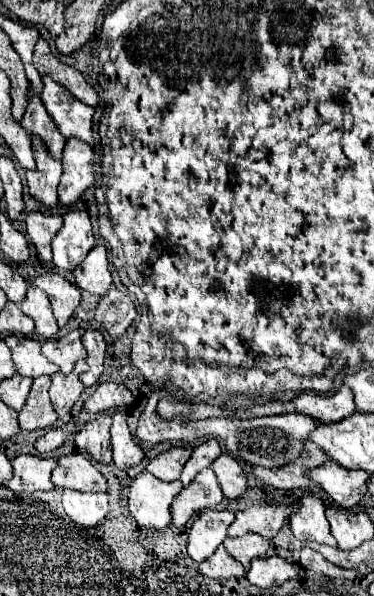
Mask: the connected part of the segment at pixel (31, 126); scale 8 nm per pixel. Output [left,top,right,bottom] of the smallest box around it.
[21,87,65,159]

